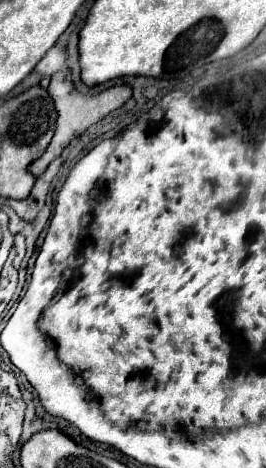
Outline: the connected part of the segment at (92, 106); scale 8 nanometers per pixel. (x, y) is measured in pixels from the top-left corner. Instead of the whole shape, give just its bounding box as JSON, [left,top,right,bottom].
[29,85,131,177]

